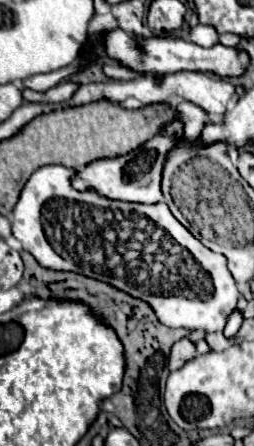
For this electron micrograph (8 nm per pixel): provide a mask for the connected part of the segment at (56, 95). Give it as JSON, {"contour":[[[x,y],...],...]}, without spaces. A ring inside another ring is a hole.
{"contour":[[[73,82],[57,84],[55,88],[51,88],[47,92],[33,92],[33,90],[25,88],[25,98],[29,102],[63,102],[63,100],[69,100],[75,90],[77,90],[77,84],[73,84]]]}

